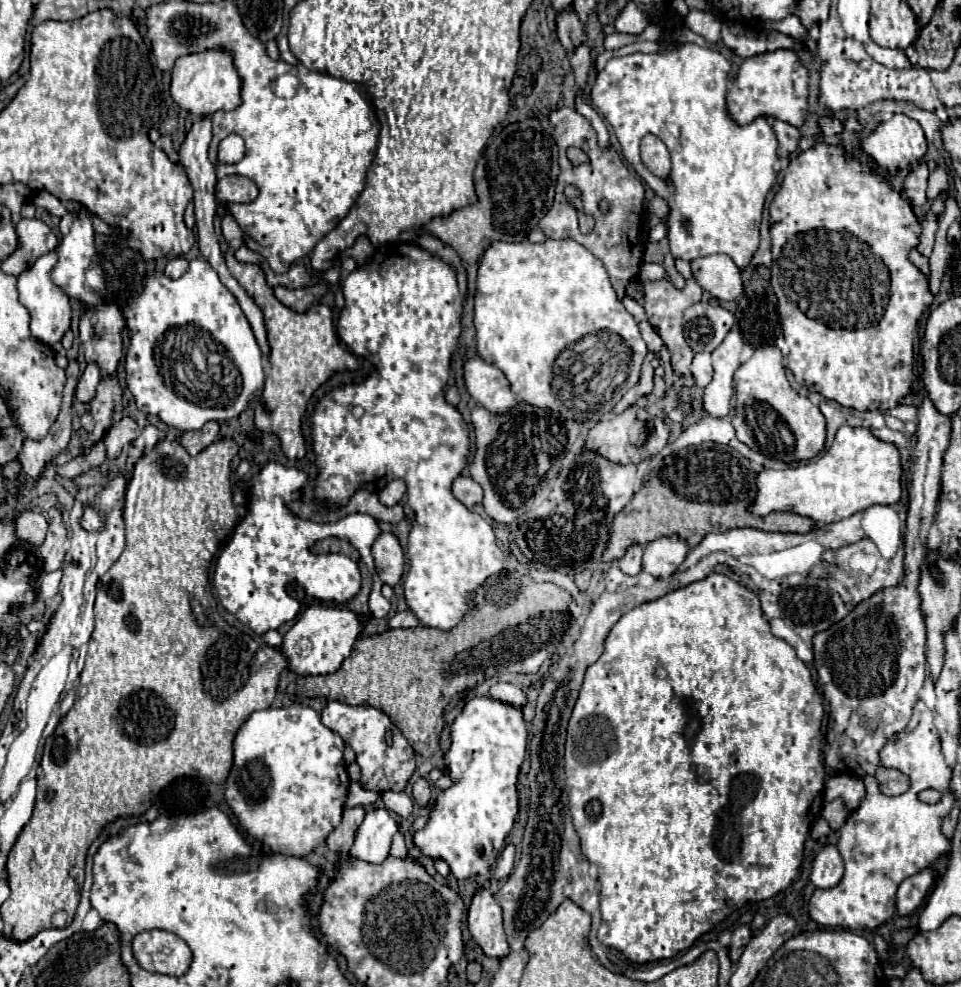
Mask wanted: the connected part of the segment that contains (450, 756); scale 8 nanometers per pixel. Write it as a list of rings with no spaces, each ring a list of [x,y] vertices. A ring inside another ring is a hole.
[[[490,697],[470,699],[462,713],[452,723],[452,747],[446,753],[446,767],[450,771],[452,785],[442,791],[432,805],[428,825],[416,831],[416,847],[432,859],[444,859],[456,879],[468,879],[472,875],[486,875],[498,859],[498,851],[506,843],[506,835],[518,815],[518,771],[526,755],[528,731],[522,711]]]

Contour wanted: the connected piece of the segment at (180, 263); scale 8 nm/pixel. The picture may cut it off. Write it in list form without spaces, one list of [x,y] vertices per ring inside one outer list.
[[[176,257],[176,259],[168,261],[168,265],[166,265],[164,273],[166,273],[168,277],[172,277],[172,279],[178,279],[178,277],[182,277],[182,275],[184,275],[184,271],[186,271],[186,265],[188,265],[186,257]]]

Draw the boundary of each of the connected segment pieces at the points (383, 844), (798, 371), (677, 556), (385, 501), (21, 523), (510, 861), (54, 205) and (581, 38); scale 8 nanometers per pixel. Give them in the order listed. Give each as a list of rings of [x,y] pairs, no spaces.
[[[370,809],[358,827],[350,853],[368,863],[382,863],[390,851],[392,835],[400,831],[394,815],[388,809]]]
[[[814,145],[812,149],[800,153],[790,161],[790,167],[786,169],[784,181],[780,189],[776,191],[772,203],[770,203],[770,237],[772,237],[772,291],[778,297],[778,313],[782,323],[784,339],[790,347],[790,355],[786,359],[788,369],[794,373],[796,381],[832,401],[838,401],[844,407],[852,407],[856,411],[870,411],[880,409],[888,411],[898,405],[902,397],[910,393],[912,387],[912,363],[914,363],[914,329],[922,313],[932,305],[934,297],[928,291],[928,279],[908,261],[910,249],[918,245],[920,235],[920,223],[916,215],[912,213],[912,207],[896,193],[882,177],[870,173],[866,167],[860,165],[856,159],[846,159],[844,151],[840,147],[832,145]]]
[[[676,535],[656,539],[654,543],[650,543],[644,549],[642,571],[650,573],[656,579],[666,579],[672,573],[676,573],[678,565],[684,561],[688,549],[690,547],[686,545],[686,541],[682,541]]]
[[[394,479],[394,481],[390,481],[390,483],[378,493],[378,497],[380,497],[380,503],[382,503],[382,505],[394,507],[396,503],[400,503],[400,499],[402,499],[404,493],[406,493],[406,485],[404,485],[400,479]]]
[[[22,511],[22,515],[16,517],[16,535],[18,539],[24,539],[32,543],[34,547],[40,547],[44,543],[46,535],[46,521],[44,515],[34,511]]]
[[[506,843],[504,851],[502,851],[500,859],[498,859],[498,867],[496,867],[496,879],[498,879],[498,881],[506,879],[506,877],[510,875],[512,867],[514,867],[514,845],[512,845],[512,843]]]
[[[46,191],[36,192],[36,194],[33,196],[32,202],[34,205],[41,206],[47,209],[51,214],[58,217],[62,217],[68,212],[58,198]]]
[[[562,11],[556,19],[556,33],[568,55],[574,53],[574,49],[582,43],[586,43],[586,29],[584,23],[578,19],[574,11]]]

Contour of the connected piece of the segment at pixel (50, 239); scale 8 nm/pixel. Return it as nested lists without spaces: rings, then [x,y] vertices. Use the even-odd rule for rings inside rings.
[[[20,219],[16,223],[16,231],[20,245],[8,259],[2,261],[2,271],[14,277],[26,271],[26,267],[30,267],[34,259],[42,257],[48,251],[54,251],[58,245],[58,237],[40,219]]]

